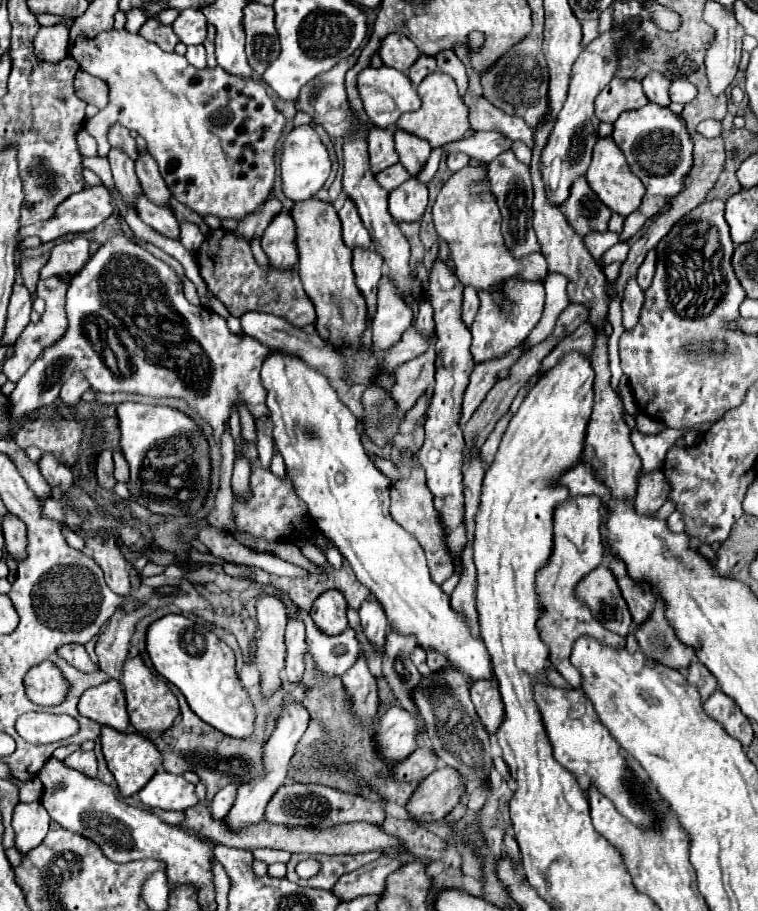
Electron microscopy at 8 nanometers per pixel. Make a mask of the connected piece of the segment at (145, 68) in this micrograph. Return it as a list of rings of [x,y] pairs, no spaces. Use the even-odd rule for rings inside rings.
[[[107,29],[93,39],[77,37],[69,55],[79,67],[109,85],[109,103],[93,119],[87,119],[85,129],[99,143],[99,157],[109,153],[107,131],[111,125],[121,123],[137,131],[145,141],[149,153],[157,159],[161,177],[183,205],[203,215],[217,215],[229,219],[243,219],[247,211],[255,211],[267,201],[275,179],[275,149],[285,127],[285,117],[275,109],[273,99],[267,95],[265,85],[253,77],[233,77],[221,67],[193,69],[183,55],[161,51],[157,43],[143,39],[139,33],[123,29]]]

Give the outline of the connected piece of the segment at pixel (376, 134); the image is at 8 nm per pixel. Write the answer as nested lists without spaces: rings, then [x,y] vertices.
[[[375,125],[369,127],[369,155],[373,173],[379,173],[381,169],[399,161],[393,143],[393,129],[381,129]]]

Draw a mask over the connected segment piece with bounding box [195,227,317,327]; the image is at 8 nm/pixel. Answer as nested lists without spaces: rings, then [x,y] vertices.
[[[223,227],[211,229],[205,235],[205,241],[195,253],[195,261],[199,265],[199,275],[207,283],[207,289],[213,293],[215,299],[219,299],[227,311],[233,317],[241,317],[247,311],[261,311],[285,317],[293,325],[305,327],[309,323],[315,323],[315,307],[307,293],[303,291],[303,285],[299,281],[297,269],[279,271],[271,265],[261,267],[249,247],[249,241],[243,237],[237,237],[233,231],[225,231]]]

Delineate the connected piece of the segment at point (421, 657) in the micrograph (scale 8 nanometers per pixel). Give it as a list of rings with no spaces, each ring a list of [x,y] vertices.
[[[417,647],[417,649],[411,653],[411,661],[415,663],[415,667],[419,669],[421,675],[429,675],[429,673],[431,673],[429,667],[427,667],[427,663],[425,663],[425,651],[423,651],[421,647]]]

